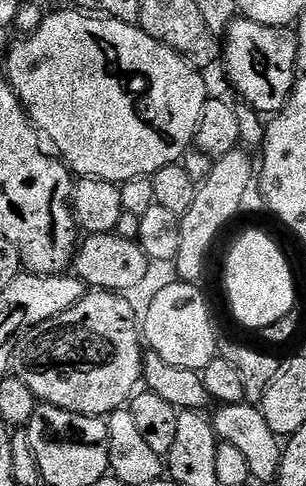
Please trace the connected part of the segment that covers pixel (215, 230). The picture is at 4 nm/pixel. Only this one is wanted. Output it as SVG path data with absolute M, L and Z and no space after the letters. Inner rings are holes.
M238 147L230 155L216 158L216 166L210 174L206 184L196 190L194 207L180 218L180 230L182 231L182 247L178 251L174 268L175 276L182 281L199 282L204 273L204 264L208 261L208 252L216 241L216 236L228 225L228 220L244 205L244 196L248 188L254 185L254 161L247 157L249 154L243 148Z

